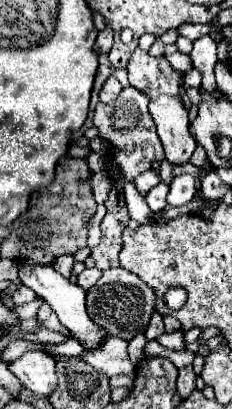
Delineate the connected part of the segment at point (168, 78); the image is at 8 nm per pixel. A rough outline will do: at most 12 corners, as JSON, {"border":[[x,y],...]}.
{"border":[[142,49],[126,69],[150,99],[178,95],[184,77],[164,57]]}

